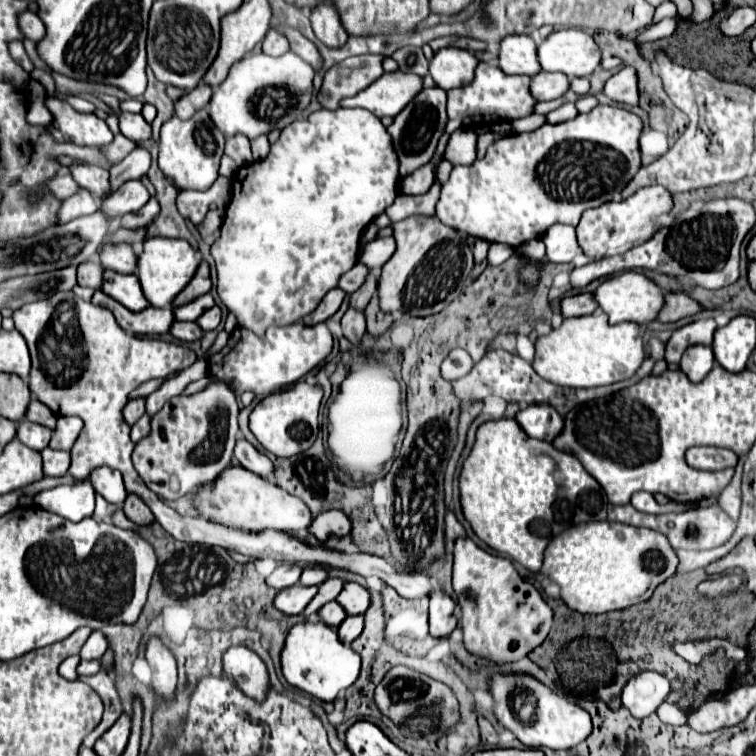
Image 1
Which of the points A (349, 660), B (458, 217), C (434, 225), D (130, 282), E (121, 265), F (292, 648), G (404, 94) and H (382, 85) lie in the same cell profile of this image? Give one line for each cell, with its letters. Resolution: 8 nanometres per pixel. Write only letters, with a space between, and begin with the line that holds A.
A F
B
C
D
E
G H

